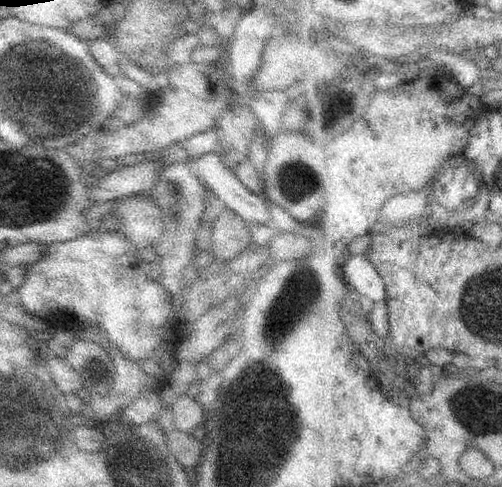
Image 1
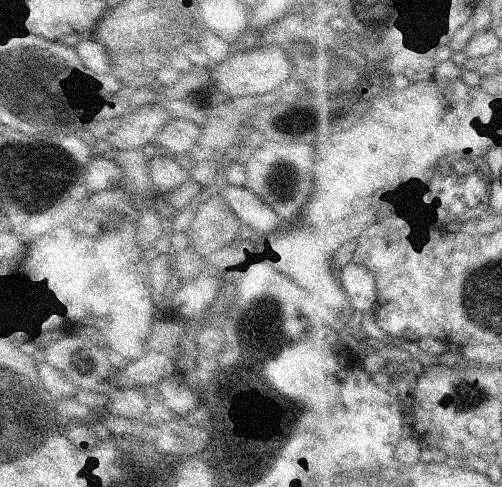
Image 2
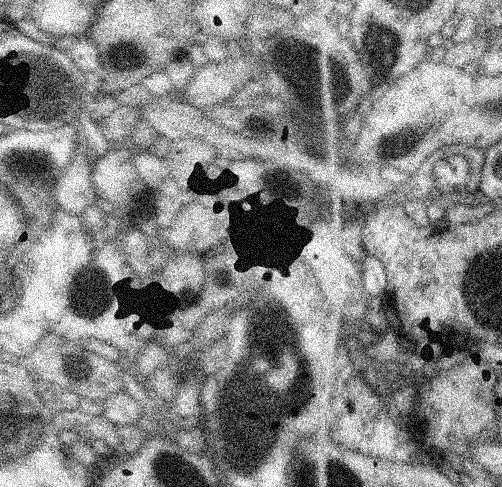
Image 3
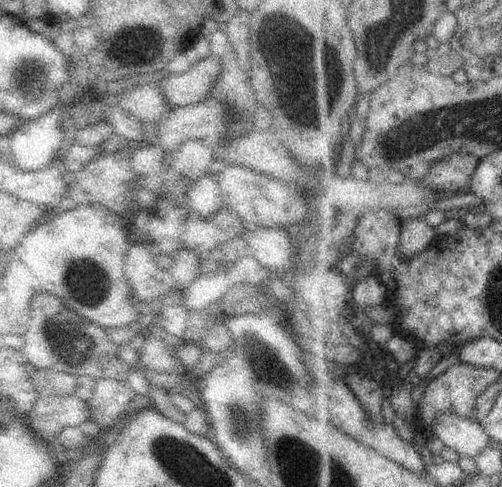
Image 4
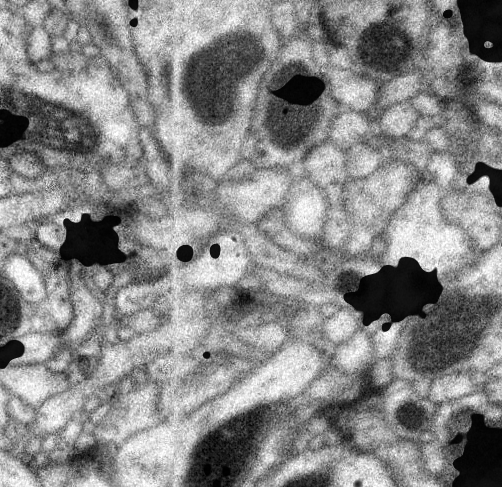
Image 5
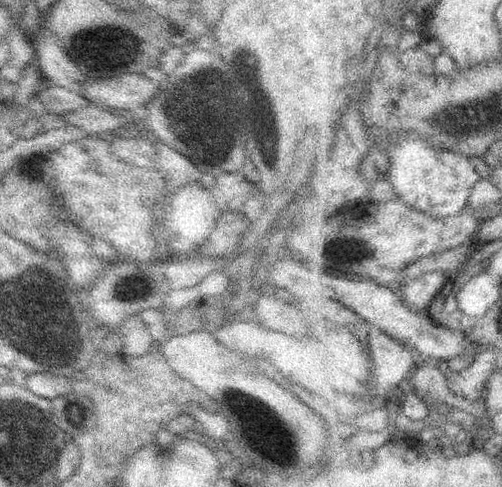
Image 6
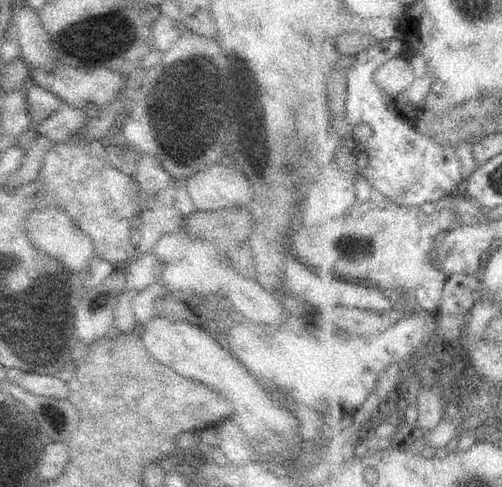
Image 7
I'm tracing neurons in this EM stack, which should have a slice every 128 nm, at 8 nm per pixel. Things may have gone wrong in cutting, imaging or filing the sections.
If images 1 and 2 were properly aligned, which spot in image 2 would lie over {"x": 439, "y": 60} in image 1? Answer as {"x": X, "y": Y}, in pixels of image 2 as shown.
{"x": 444, "y": 62}

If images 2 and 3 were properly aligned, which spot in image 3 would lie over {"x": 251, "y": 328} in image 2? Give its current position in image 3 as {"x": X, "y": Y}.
{"x": 268, "y": 317}

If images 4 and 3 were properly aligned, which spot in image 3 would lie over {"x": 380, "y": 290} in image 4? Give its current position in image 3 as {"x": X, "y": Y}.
{"x": 385, "y": 279}

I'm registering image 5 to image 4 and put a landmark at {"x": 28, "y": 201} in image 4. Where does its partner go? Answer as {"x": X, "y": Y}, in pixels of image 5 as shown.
{"x": 468, "y": 200}

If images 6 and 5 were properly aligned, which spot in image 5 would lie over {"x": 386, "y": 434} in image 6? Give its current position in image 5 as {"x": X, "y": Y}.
{"x": 119, "y": 436}

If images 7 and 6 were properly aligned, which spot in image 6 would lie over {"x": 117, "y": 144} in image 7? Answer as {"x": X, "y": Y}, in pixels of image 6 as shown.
{"x": 116, "y": 140}

